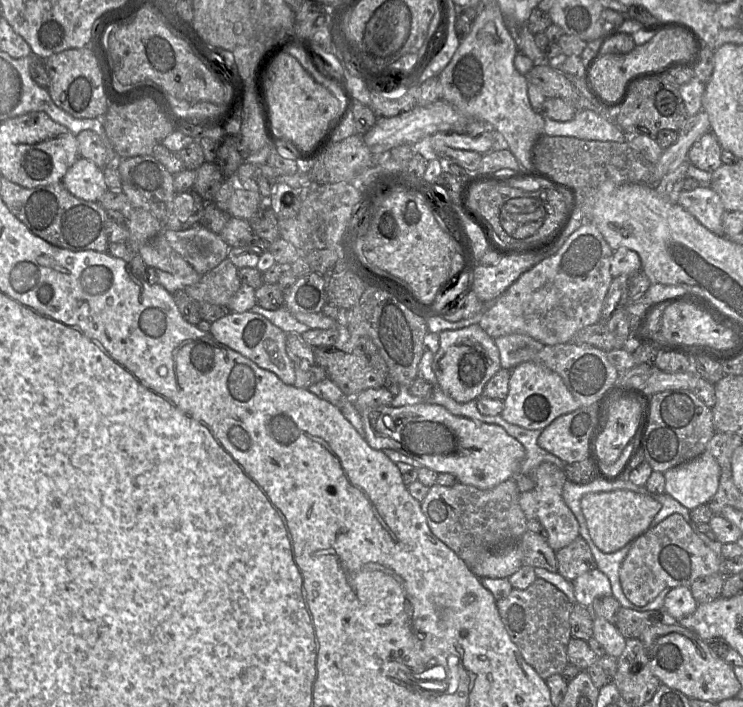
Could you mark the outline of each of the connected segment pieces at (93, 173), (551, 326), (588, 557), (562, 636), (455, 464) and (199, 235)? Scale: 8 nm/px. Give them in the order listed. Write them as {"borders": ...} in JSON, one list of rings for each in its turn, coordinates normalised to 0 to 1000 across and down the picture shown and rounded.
{"borders":[[[[106,222],[83,252],[83,259],[101,279],[131,286],[145,269],[137,239],[124,228]]],[[[791,314],[773,327],[756,349],[705,385],[665,427],[650,429],[650,446],[645,461],[664,479],[685,472],[705,472],[731,488],[767,485],[779,467],[802,458],[809,451],[813,423],[825,392],[821,386],[826,355],[799,317]]],[[[781,758],[748,779],[748,792],[750,809],[766,822],[803,802],[790,767]]],[[[721,818],[705,835],[689,832],[681,846],[668,851],[672,873],[688,907],[731,962],[746,953],[755,955],[764,939],[763,914],[770,902],[767,867],[771,857],[755,835],[728,818]]],[[[564,570],[540,576],[511,574],[485,580],[490,621],[502,635],[528,635],[560,651],[567,661],[607,669],[615,680],[658,693],[699,668],[705,631],[672,601],[606,584],[594,573]]],[[[265,317],[248,327],[221,324],[219,331],[238,356],[271,390],[307,366],[310,348],[291,331]]]]}

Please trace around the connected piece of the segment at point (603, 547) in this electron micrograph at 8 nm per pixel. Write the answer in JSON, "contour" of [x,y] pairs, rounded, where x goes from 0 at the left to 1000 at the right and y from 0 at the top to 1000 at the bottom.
{"contour":[[[832,692],[818,696],[790,697],[781,707],[793,755],[812,782],[826,782],[869,752],[891,714],[876,702]]]}

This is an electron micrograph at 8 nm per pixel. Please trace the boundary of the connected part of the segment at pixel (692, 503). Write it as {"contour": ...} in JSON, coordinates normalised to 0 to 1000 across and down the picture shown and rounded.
{"contour":[[[948,638],[942,645],[894,668],[895,697],[926,721],[953,713],[968,687],[969,661],[965,651]]]}

